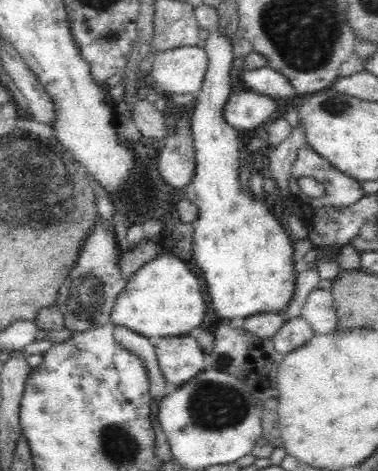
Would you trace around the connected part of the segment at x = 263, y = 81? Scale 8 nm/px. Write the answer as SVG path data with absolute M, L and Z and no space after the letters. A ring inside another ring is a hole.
M271 68L244 70L243 81L249 90L266 94L273 98L287 98L295 95L289 80Z

